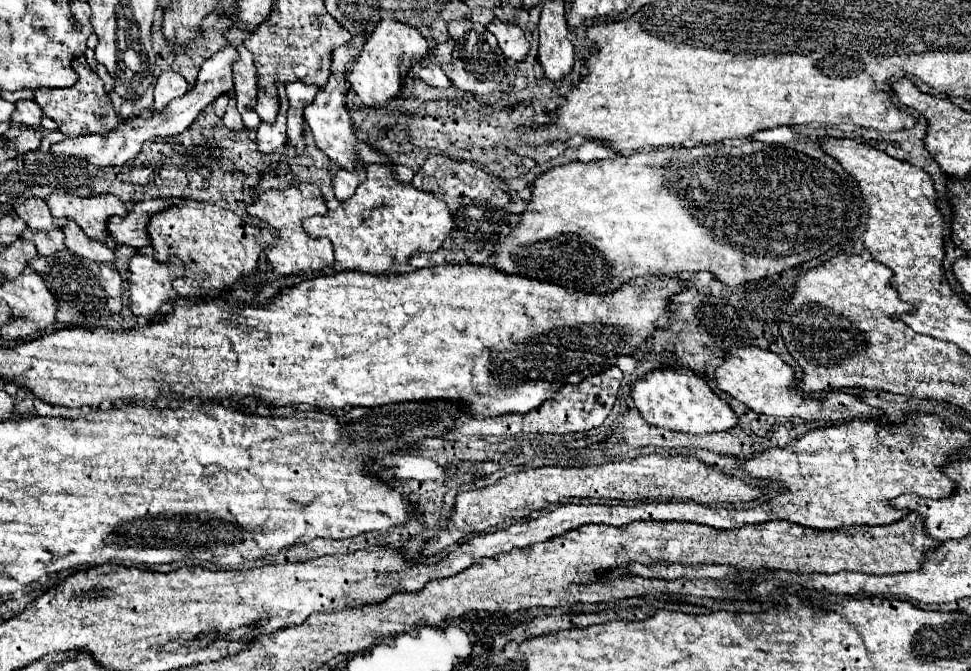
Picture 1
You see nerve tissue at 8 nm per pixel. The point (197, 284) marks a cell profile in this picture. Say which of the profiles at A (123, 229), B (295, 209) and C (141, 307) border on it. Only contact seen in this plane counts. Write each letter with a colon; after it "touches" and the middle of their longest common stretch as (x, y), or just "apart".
A: touches (149, 219)
B: touches (271, 231)
C: touches (176, 277)

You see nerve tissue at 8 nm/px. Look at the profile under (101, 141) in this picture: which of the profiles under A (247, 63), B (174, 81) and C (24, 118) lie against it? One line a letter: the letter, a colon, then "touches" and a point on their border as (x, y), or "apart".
A: touches (232, 68)
B: touches (171, 101)
C: apart

